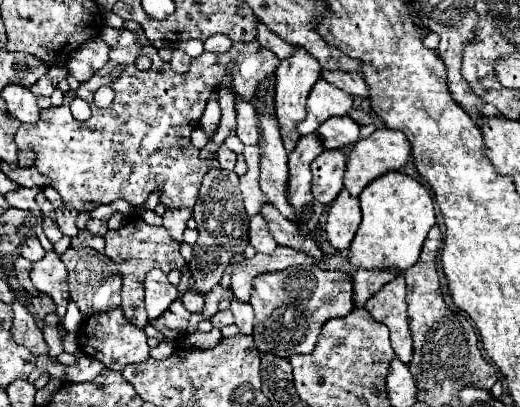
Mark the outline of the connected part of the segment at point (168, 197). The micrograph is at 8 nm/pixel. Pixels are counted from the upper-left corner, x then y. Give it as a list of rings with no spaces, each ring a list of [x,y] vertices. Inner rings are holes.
[[[122,30],[120,44],[114,50],[110,50],[110,60],[106,62],[106,66],[102,70],[98,70],[86,84],[80,84],[80,88],[72,94],[72,98],[82,98],[90,104],[90,108],[92,108],[90,120],[78,122],[72,118],[70,94],[68,94],[60,108],[52,106],[50,110],[42,110],[40,120],[36,124],[22,124],[16,134],[16,144],[18,144],[18,148],[26,148],[28,144],[32,146],[32,150],[38,154],[38,158],[36,158],[38,172],[52,180],[50,186],[54,186],[58,190],[66,208],[72,208],[78,212],[90,212],[100,204],[114,202],[116,198],[124,198],[132,206],[142,206],[154,190],[160,192],[160,204],[164,204],[166,208],[192,208],[198,198],[202,178],[207,173],[194,172],[194,161],[200,161],[202,169],[209,168],[199,158],[200,149],[192,145],[190,134],[200,124],[200,118],[206,108],[206,102],[210,100],[210,94],[220,90],[220,84],[226,76],[226,68],[230,64],[234,64],[230,92],[236,98],[248,102],[254,96],[260,80],[266,78],[268,74],[272,74],[278,68],[280,60],[276,60],[276,56],[270,50],[262,48],[256,40],[254,42],[234,42],[230,52],[226,52],[226,54],[204,52],[202,56],[192,60],[190,70],[186,74],[178,74],[178,72],[170,70],[170,66],[166,62],[158,60],[158,50],[150,42],[146,46],[138,46],[136,34]],[[140,54],[148,54],[152,58],[152,68],[146,72],[140,72],[134,66],[134,60]],[[116,64],[124,64],[124,66],[128,66],[128,70],[124,68],[122,76],[116,82],[110,82],[110,78],[106,74]],[[106,84],[110,84],[114,88],[116,98],[110,108],[102,110],[102,108],[94,106],[94,92]]]

